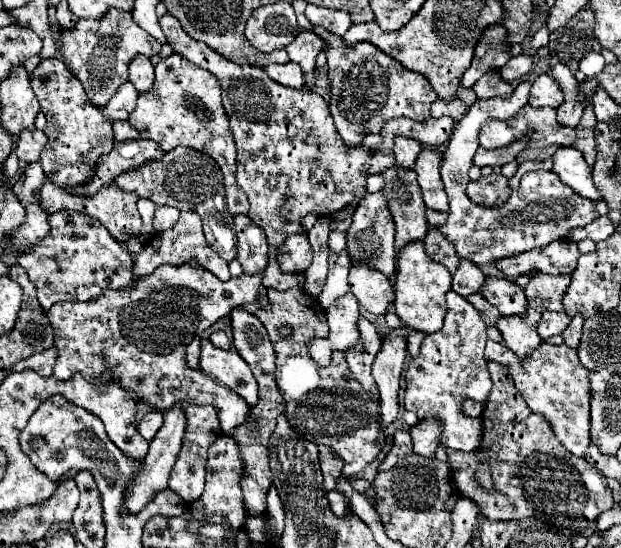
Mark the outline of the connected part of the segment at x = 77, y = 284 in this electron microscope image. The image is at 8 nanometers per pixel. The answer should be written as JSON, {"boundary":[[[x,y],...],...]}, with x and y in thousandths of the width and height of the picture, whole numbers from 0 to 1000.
{"boundary":[[[108,383],[82,391],[82,427],[69,434],[50,464],[31,464],[27,478],[56,518],[69,566],[79,566],[89,551],[150,547],[169,529],[211,526],[224,511],[224,504],[214,500],[214,467],[205,460],[201,445],[179,434],[153,398]]]}

